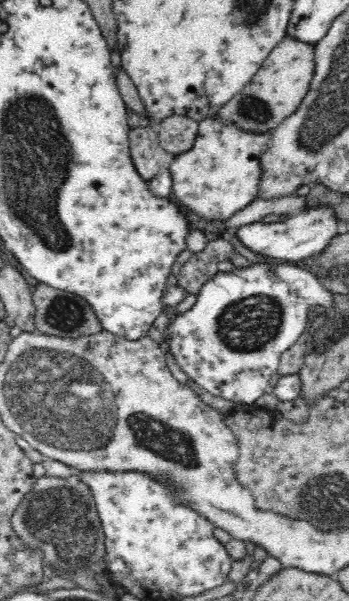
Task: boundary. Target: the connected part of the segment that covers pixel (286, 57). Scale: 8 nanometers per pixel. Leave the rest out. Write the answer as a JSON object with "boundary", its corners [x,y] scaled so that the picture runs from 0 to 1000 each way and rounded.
{"boundary":[[[822,58],[785,78],[716,138],[622,188],[648,196],[648,203],[676,203],[699,216],[785,216],[817,195],[854,181],[877,161],[903,121],[905,78],[908,75]]]}

